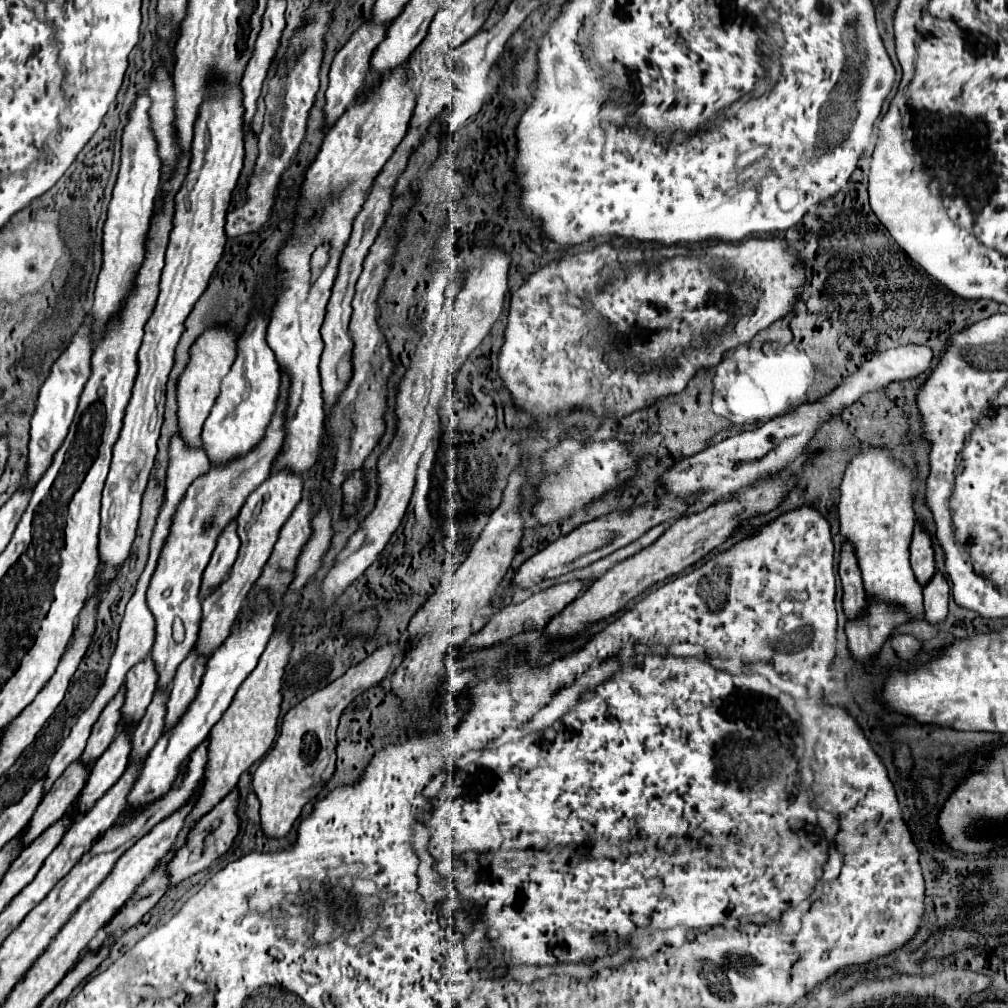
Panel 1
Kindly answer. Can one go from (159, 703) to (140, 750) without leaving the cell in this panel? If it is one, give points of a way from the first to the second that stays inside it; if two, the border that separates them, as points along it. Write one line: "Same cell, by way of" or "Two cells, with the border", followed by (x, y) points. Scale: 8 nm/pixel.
Same cell, by way of (145, 749)

